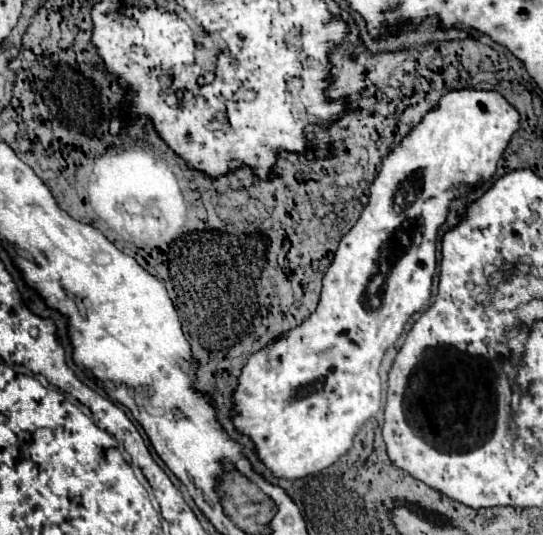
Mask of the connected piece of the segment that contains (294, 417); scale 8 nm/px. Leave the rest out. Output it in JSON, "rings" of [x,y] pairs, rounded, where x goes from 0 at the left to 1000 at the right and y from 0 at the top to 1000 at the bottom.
{"rings":[[[851,166],[851,170],[829,170],[825,178],[818,178],[807,193],[807,200],[792,211],[785,211],[785,219],[773,226],[770,237],[762,237],[733,275],[726,275],[715,293],[707,297],[703,320],[692,327],[685,350],[681,350],[681,379],[674,383],[674,391],[667,394],[663,409],[656,413],[656,421],[630,443],[622,469],[615,477],[615,488],[608,495],[608,503],[597,514],[597,536],[593,536],[593,555],[586,566],[586,578],[549,611],[541,611],[538,619],[530,619],[523,630],[501,637],[494,649],[479,652],[475,660],[460,664],[457,679],[446,690],[446,701],[438,708],[438,723],[431,731],[431,772],[427,772],[427,787],[431,794],[453,809],[468,832],[471,832],[471,847],[475,854],[486,862],[486,869],[508,888],[508,892],[523,892],[523,895],[549,895],[549,892],[564,892],[564,888],[578,888],[589,884],[593,877],[615,869],[634,847],[641,847],[641,839],[648,836],[652,817],[663,809],[663,802],[670,798],[670,791],[689,779],[700,764],[700,679],[707,660],[733,637],[737,622],[744,619],[748,600],[770,585],[773,578],[781,578],[792,563],[792,540],[796,540],[796,518],[803,507],[803,447],[807,447],[807,432],[810,424],[821,417],[825,394],[829,394],[829,379],[840,368],[855,368],[858,361],[851,353],[858,350],[873,350],[880,342],[899,338],[910,323],[913,323],[913,308],[939,264],[939,256],[947,252],[947,245],[958,237],[958,215],[954,207],[913,170],[877,170],[877,166]]]}

